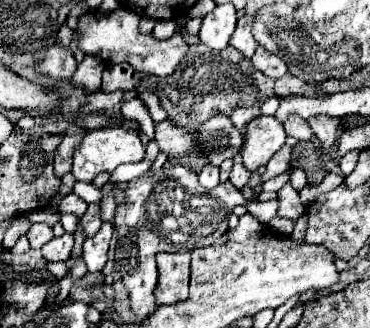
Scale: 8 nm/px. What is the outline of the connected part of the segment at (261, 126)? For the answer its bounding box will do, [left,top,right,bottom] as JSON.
[241,117,285,171]

